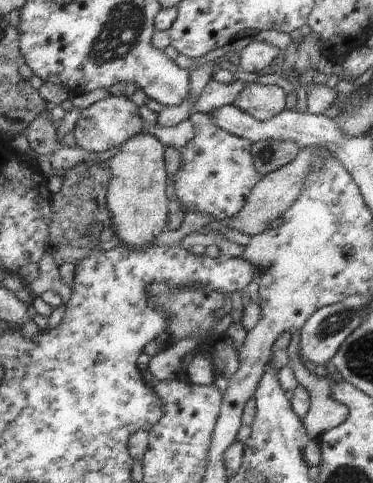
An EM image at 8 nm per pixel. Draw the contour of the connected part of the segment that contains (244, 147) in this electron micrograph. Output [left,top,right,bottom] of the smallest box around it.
[174,112,264,222]

